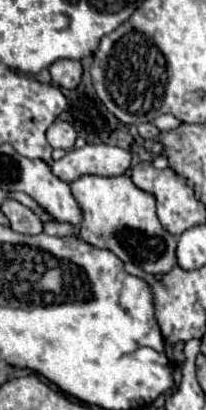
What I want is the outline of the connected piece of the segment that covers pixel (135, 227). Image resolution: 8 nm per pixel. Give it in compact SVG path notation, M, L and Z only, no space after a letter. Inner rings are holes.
M127 174L121 176L83 176L71 182L71 192L83 210L83 222L79 236L97 246L111 250L123 262L129 258L175 258L175 238L163 230L155 214L155 198L149 192L139 190ZM165 242L165 248L163 244Z

